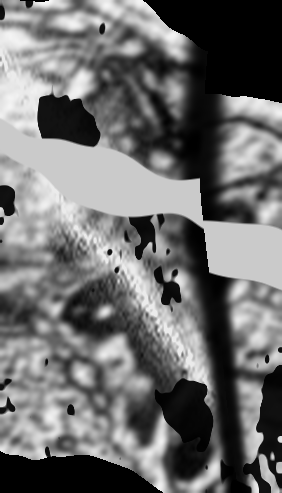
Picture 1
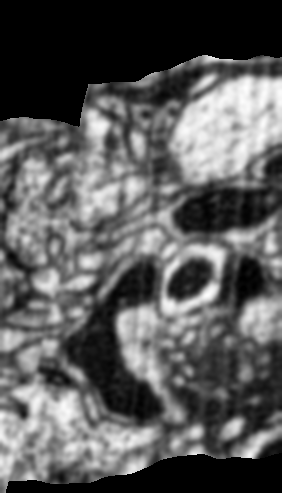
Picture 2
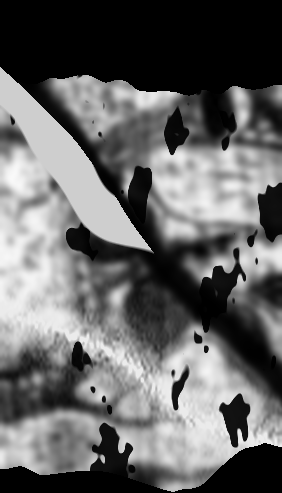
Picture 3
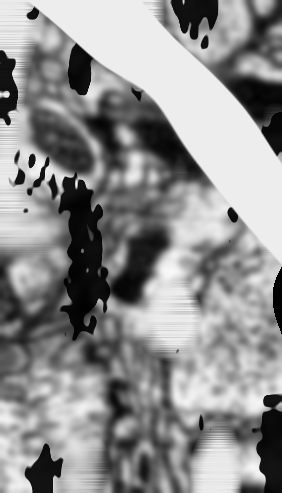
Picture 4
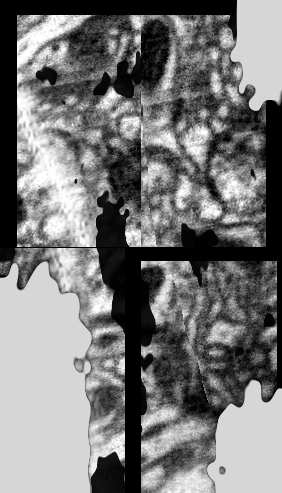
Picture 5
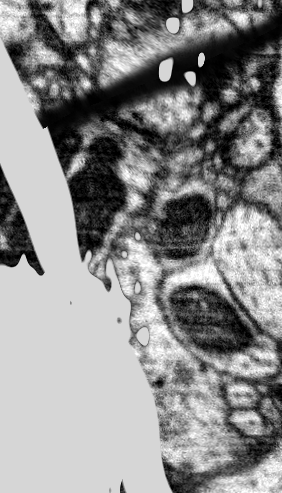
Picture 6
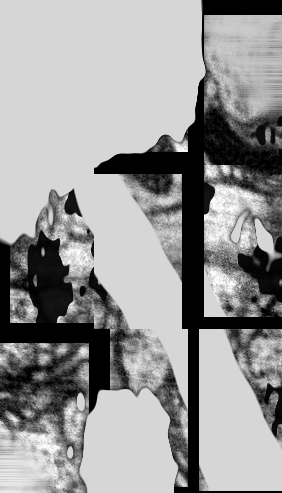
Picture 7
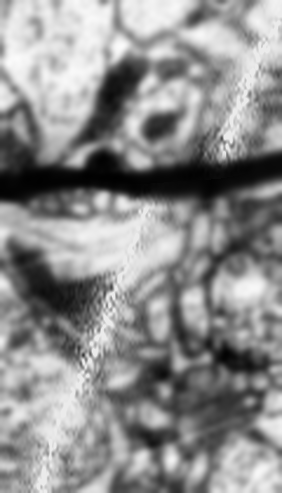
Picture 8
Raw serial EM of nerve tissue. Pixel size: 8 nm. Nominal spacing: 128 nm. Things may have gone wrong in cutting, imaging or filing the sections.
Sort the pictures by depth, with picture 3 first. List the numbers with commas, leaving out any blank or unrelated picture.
3, 6, 1, 4, 7, 8, 2, 5

